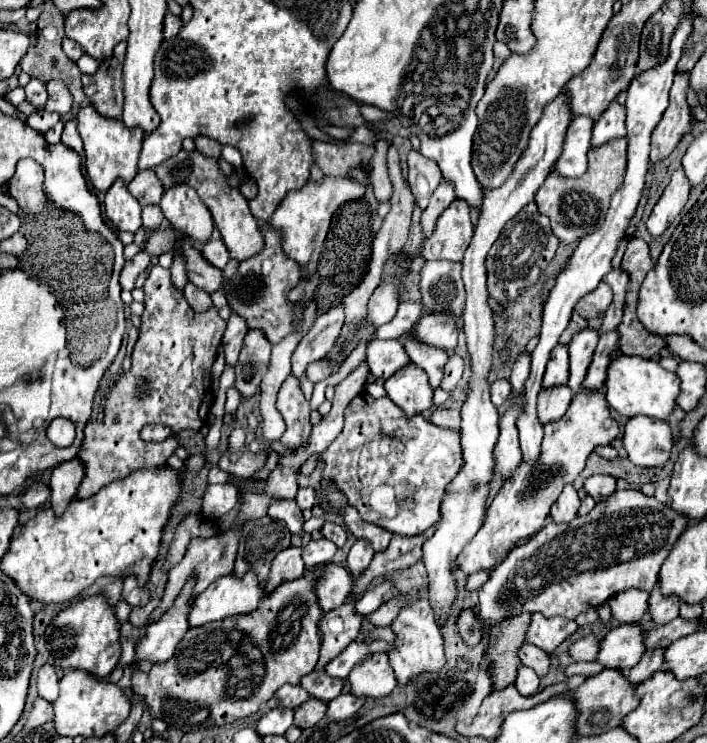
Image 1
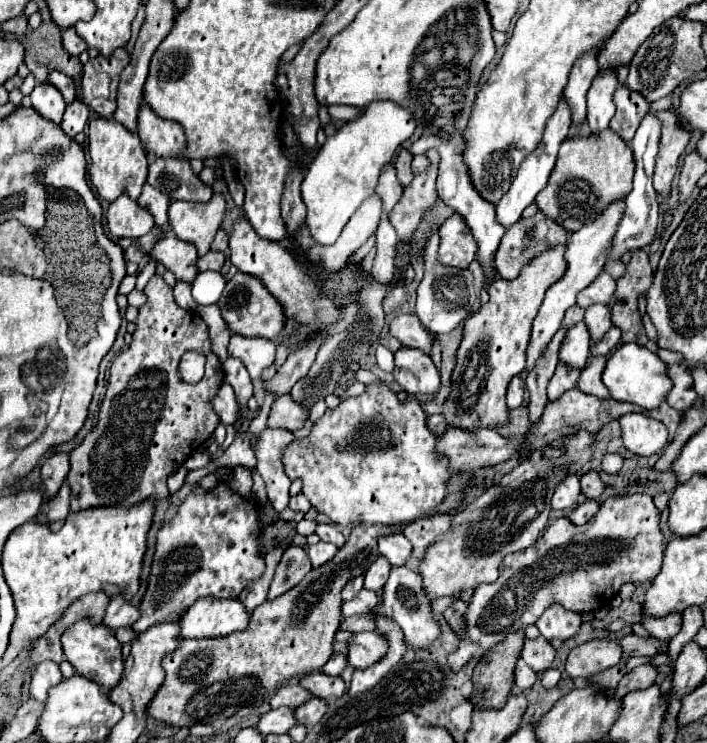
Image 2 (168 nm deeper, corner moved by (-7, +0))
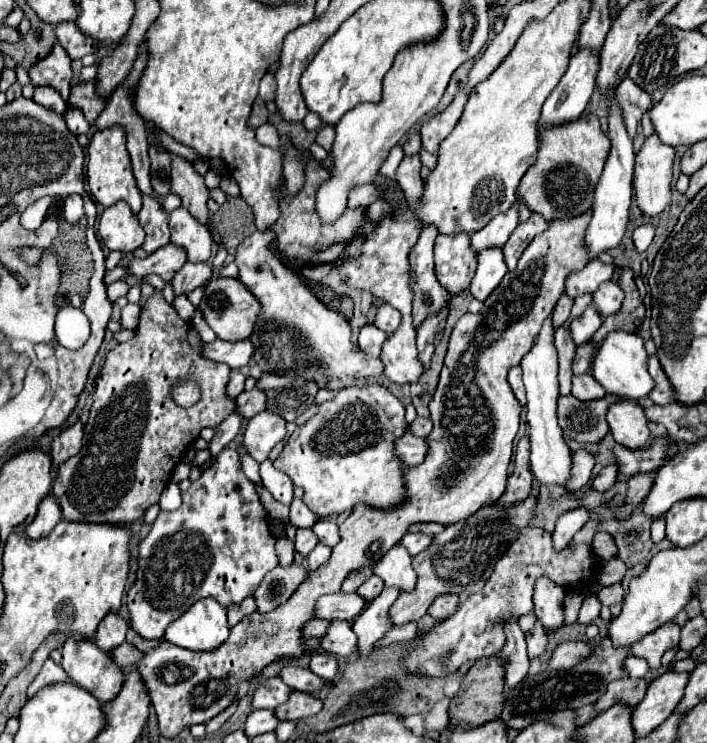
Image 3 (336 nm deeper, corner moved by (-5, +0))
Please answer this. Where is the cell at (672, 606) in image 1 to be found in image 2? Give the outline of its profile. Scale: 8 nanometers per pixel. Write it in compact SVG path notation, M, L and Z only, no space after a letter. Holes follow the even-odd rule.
M672 613L672 615L666 615L666 617L662 617L662 619L644 617L644 619L642 619L642 625L644 625L644 629L646 629L654 639L670 641L670 639L680 631L682 615L680 615L680 613Z

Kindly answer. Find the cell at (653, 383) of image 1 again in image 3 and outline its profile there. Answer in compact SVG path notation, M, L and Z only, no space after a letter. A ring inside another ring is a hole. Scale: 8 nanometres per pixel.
M624 331L610 333L596 351L596 357L592 363L592 375L606 389L606 393L634 399L634 401L648 397L648 393L654 387L648 375L648 353L644 349L642 337L638 337L636 333L624 333Z

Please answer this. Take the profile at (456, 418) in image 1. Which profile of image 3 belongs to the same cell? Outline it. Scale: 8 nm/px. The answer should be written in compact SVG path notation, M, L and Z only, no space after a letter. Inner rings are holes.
M416 417L414 423L410 425L410 431L418 437L428 437L432 431L432 421L428 417Z

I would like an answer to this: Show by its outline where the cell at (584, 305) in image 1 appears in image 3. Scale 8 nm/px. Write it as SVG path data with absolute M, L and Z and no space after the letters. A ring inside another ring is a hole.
M592 261L588 263L582 271L572 273L566 279L566 293L576 299L584 293L594 293L596 287L600 287L600 283L610 281L614 277L614 265L604 265L602 261Z

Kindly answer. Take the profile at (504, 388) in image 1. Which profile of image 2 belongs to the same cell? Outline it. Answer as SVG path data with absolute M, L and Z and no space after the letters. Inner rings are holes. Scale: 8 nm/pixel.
M516 375L516 377L510 381L506 399L508 399L508 407L510 407L510 409L516 409L516 407L522 405L522 399L524 399L524 381L520 379L520 375Z

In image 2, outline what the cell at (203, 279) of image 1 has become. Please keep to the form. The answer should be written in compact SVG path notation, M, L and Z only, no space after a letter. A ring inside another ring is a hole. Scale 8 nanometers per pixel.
M174 235L160 239L150 251L150 259L162 263L168 271L174 273L178 281L190 283L196 277L196 251L194 245L176 239Z

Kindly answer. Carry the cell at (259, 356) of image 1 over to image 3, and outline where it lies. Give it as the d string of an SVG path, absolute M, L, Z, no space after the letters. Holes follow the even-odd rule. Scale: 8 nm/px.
M216 339L214 343L204 345L204 357L214 359L218 363L226 363L232 371L248 367L254 355L254 343L250 339L238 341L238 343L228 343L222 339Z

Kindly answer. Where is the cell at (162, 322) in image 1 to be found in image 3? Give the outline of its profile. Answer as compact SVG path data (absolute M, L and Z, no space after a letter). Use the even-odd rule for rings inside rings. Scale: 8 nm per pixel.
M154 291L140 313L136 337L110 349L106 363L96 381L94 403L90 419L84 427L82 449L76 457L60 465L52 493L62 507L66 521L78 523L132 523L140 519L146 509L158 503L164 487L168 485L174 467L182 461L186 449L198 439L206 427L220 425L234 409L234 401L226 397L230 367L202 357L204 341L192 323L184 323L176 309L168 305L160 291ZM182 379L194 381L200 387L200 403L184 409L172 399L172 387Z

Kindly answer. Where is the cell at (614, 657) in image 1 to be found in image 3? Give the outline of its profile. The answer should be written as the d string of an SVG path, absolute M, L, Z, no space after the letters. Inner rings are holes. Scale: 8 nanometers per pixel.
M582 641L560 643L556 647L556 651L552 653L550 667L552 669L572 669L572 667L576 667L576 663L580 663L580 659L588 659L588 655L592 655L592 651L594 651L594 647L590 647L588 643L582 643Z

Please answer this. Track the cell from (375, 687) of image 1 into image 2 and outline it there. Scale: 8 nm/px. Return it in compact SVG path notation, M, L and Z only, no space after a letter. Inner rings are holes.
M366 631L366 633L354 633L348 641L348 661L356 667L370 667L370 663L376 663L378 659L382 659L382 655L386 655L386 641L382 641L382 637L378 637L374 631Z

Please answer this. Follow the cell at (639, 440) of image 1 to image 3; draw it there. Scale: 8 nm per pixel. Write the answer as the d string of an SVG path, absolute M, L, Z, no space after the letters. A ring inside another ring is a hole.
M622 399L620 403L610 405L606 413L606 421L610 425L610 433L614 435L616 443L628 447L632 451L646 449L652 441L648 419L638 401Z

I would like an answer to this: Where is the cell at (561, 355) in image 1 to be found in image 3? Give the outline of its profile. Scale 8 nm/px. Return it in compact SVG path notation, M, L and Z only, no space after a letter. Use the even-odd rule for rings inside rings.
M588 307L588 309L582 313L582 317L574 319L574 321L570 323L570 335L572 335L572 339L574 339L574 345L580 347L580 345L588 343L588 341L592 339L592 335L598 331L600 323L602 323L602 317L596 313L594 307Z

